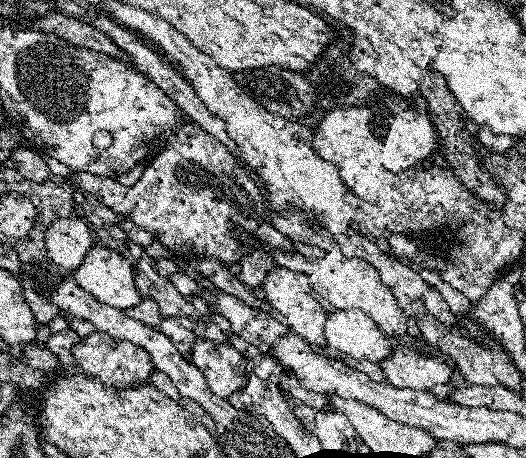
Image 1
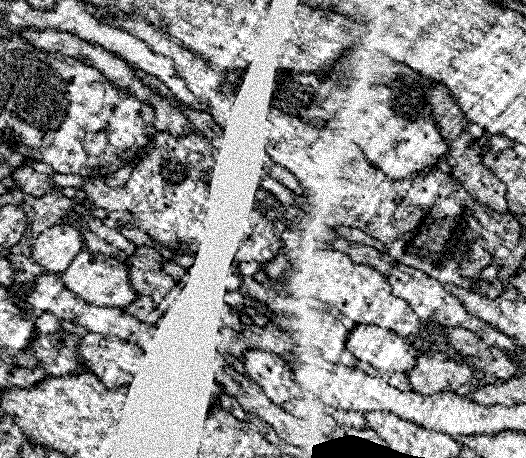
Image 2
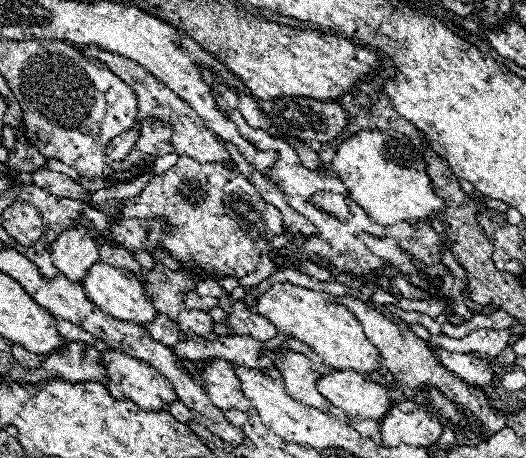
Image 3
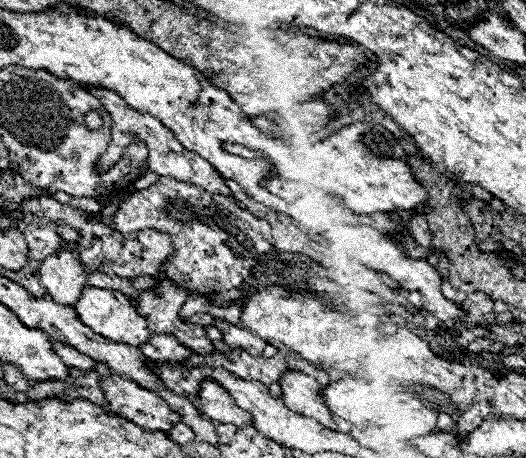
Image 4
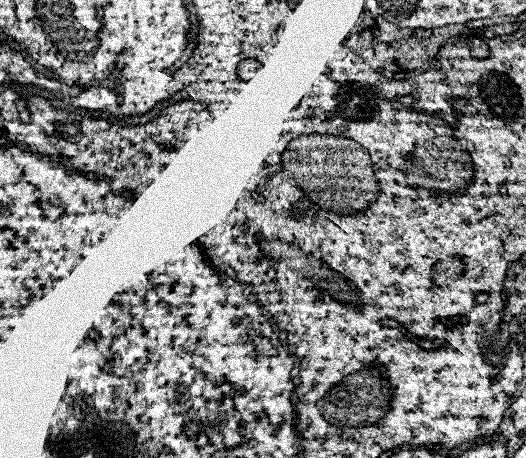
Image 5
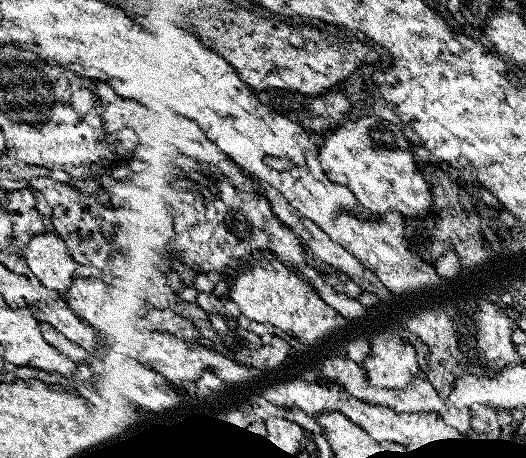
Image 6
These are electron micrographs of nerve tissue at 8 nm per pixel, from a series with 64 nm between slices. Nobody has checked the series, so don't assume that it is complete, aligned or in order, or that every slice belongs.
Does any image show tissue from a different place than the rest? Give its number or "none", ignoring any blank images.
5

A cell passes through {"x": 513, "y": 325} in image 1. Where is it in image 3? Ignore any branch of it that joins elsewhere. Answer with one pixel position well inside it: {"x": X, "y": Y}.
{"x": 477, "y": 372}

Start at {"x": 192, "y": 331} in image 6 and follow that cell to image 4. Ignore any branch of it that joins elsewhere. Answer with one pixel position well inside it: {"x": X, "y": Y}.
{"x": 160, "y": 347}

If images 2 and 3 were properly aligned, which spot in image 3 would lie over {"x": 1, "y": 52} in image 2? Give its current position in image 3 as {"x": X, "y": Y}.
{"x": 40, "y": 52}

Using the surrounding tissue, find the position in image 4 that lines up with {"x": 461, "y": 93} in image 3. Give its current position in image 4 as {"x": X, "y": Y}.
{"x": 434, "y": 79}

